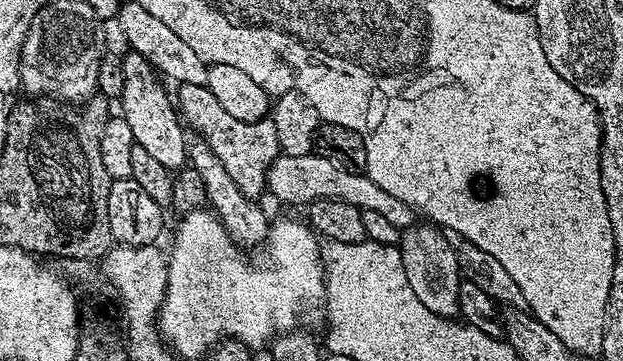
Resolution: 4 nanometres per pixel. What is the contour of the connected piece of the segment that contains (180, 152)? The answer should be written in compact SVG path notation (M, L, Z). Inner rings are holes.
M130 51L127 57L121 58L124 71L124 87L120 98L120 115L132 127L134 143L144 147L156 160L164 163L164 167L171 171L179 170L187 164L187 130L180 120L180 114L175 102L166 94L163 78L159 76L153 65L144 55Z

